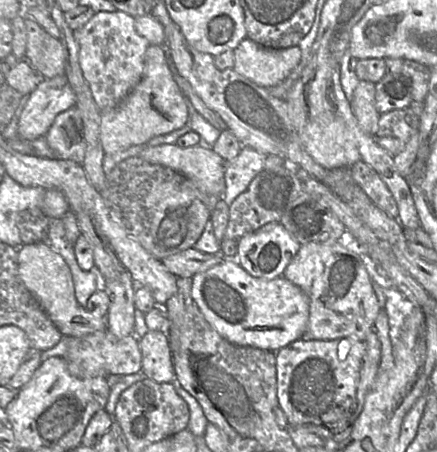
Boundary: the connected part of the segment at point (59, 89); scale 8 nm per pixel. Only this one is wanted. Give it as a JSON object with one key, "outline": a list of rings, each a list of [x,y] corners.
{"outline":[[[65,74],[42,79],[28,96],[19,116],[17,137],[34,141],[46,135],[58,114],[76,105],[76,95]]]}

